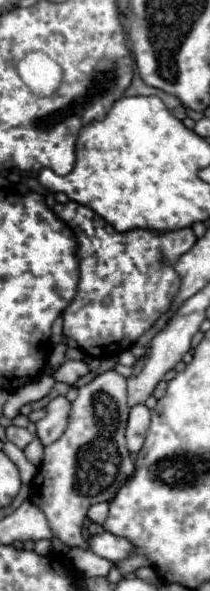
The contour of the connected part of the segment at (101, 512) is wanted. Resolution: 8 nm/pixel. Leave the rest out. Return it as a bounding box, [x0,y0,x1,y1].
[88,503,108,525]

